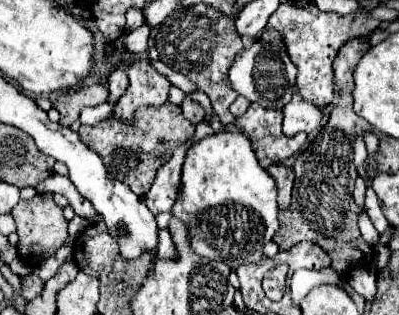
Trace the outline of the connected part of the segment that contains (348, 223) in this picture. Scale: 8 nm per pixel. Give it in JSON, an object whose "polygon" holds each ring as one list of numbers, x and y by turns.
{"polygon":[[350,40,338,52,334,60,334,82,340,88,340,100,332,110,326,126,320,128,318,136,310,142,310,146,296,154,296,160,292,164,294,170,292,200,288,210,278,210,280,228,272,238,272,242,276,242,280,250,290,250,294,244,302,240,314,242,324,252,330,254,332,268,344,274,350,270,354,262,368,264,374,258,372,246,364,242,358,230,358,216,362,214,362,210,354,204,352,198,354,180,358,176,352,152,354,136,370,128,364,120,360,120,352,112,352,88,354,88,352,72,356,70,358,60,368,48,370,48,368,40]]}

